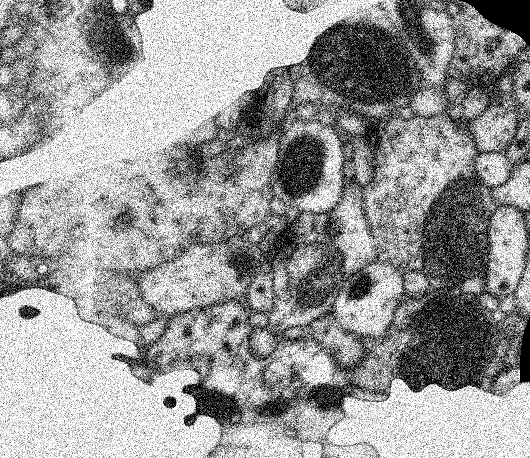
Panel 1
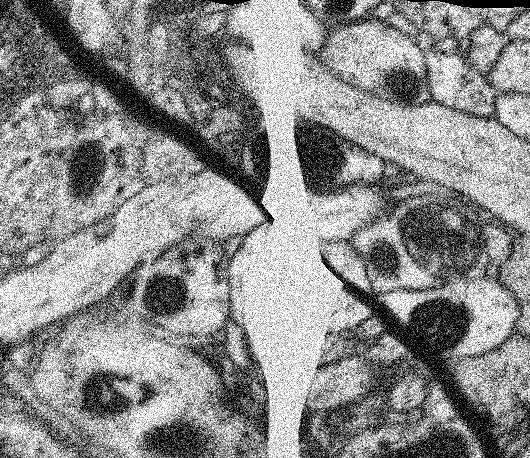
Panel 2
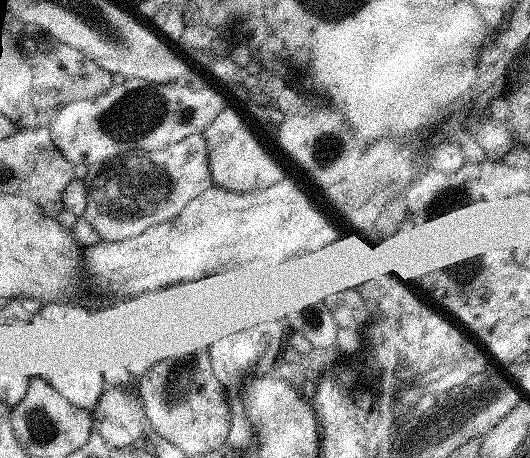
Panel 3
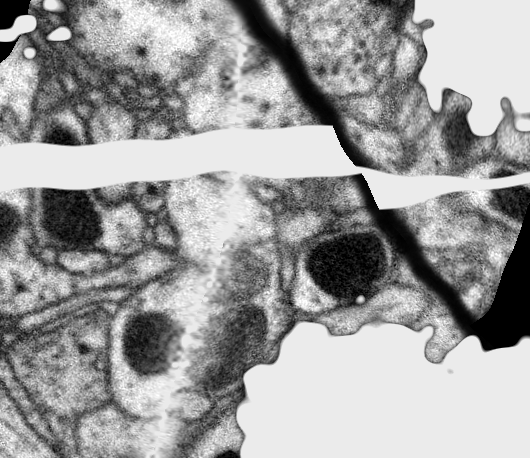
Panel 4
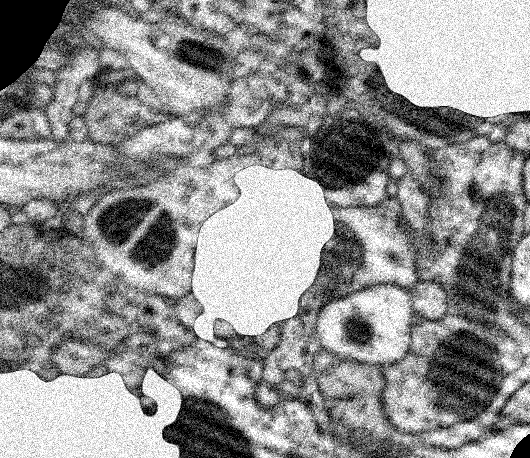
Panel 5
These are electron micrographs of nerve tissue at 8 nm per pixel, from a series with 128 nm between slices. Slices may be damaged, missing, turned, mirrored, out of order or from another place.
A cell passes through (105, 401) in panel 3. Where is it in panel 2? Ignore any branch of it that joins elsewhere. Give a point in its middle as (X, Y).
(488, 44)

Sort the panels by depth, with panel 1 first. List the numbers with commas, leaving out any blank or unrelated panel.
1, 5, 4, 2, 3

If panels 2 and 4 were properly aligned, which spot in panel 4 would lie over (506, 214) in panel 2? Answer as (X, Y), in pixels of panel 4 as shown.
(212, 428)

